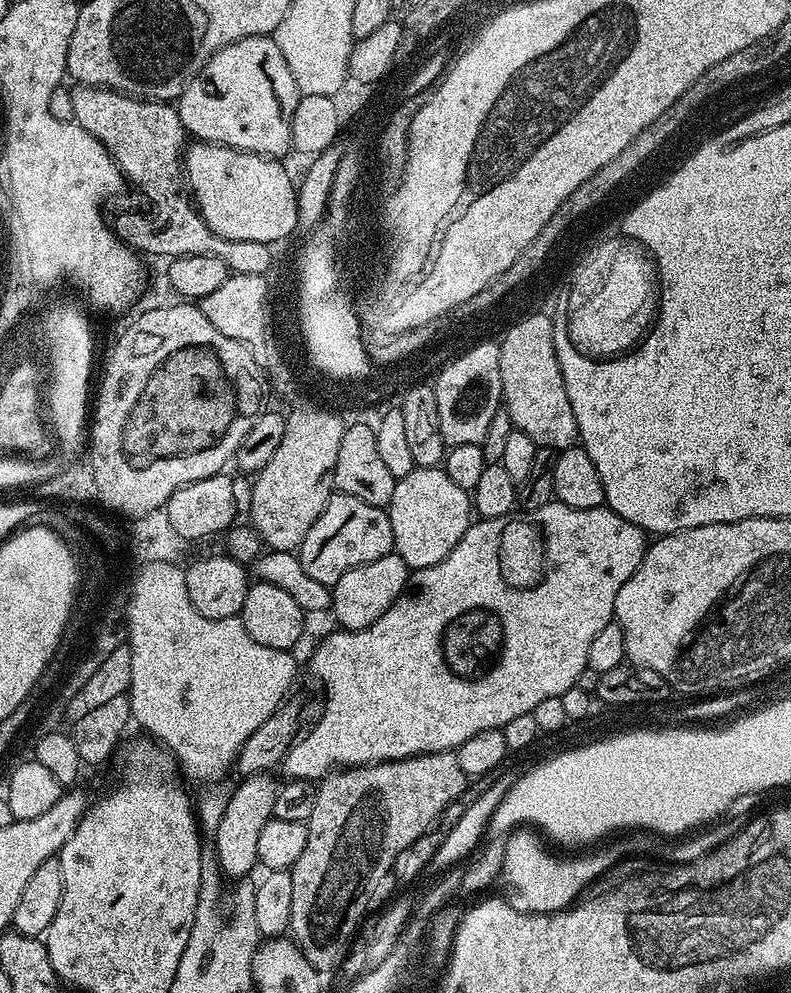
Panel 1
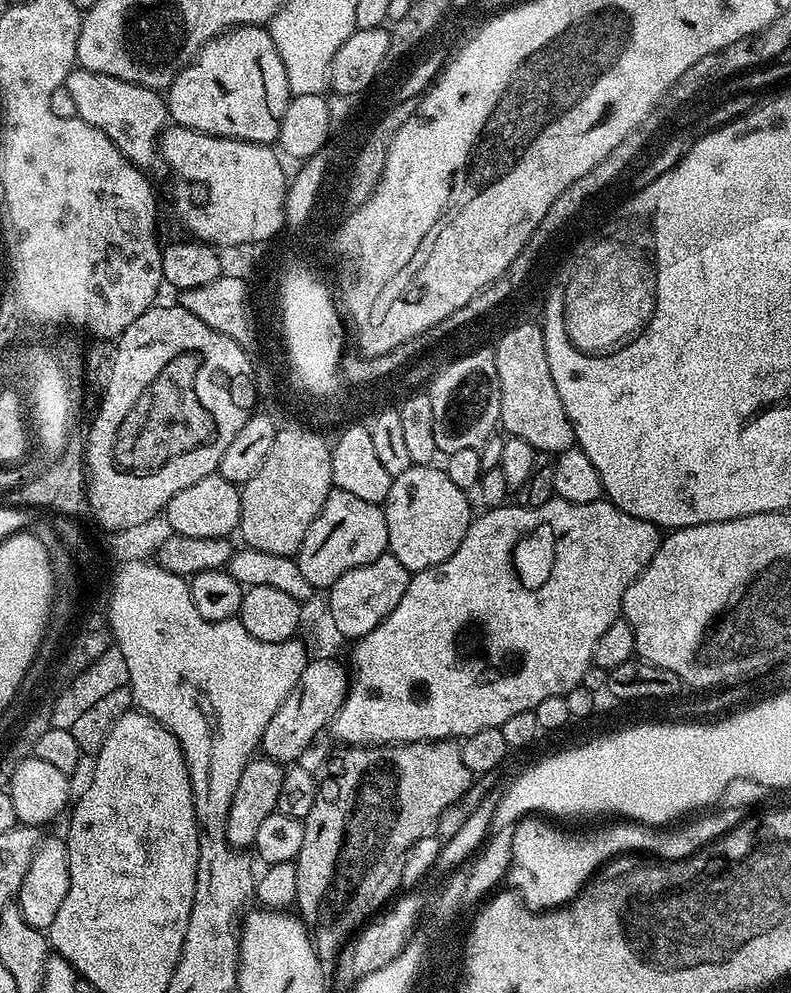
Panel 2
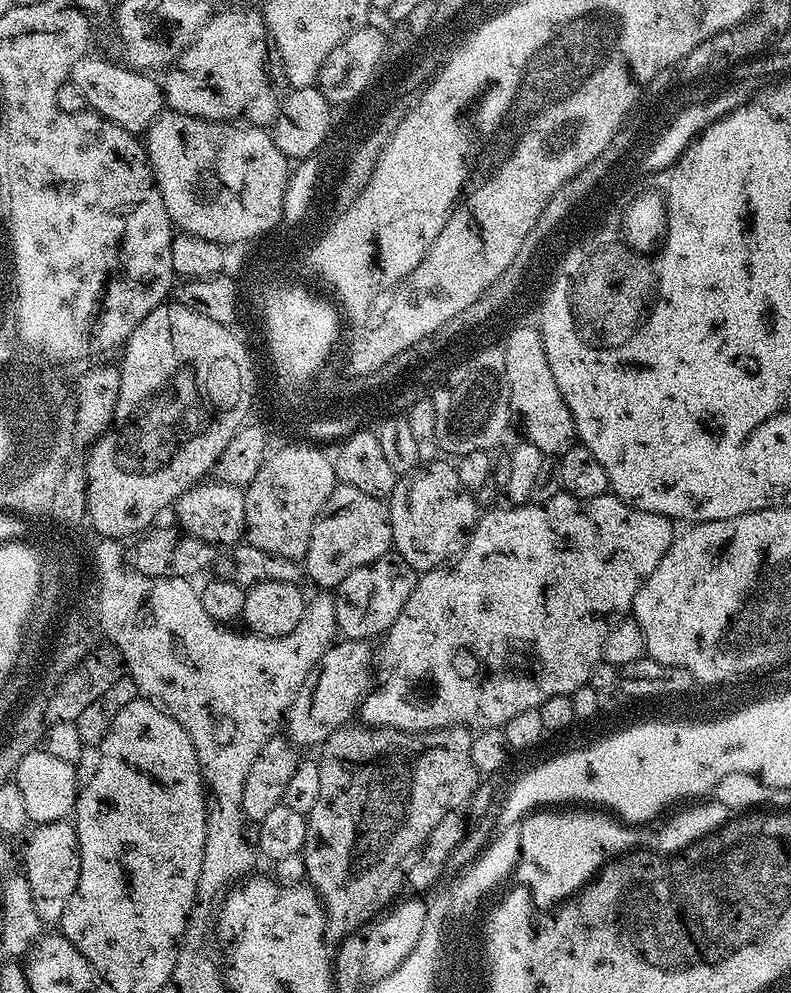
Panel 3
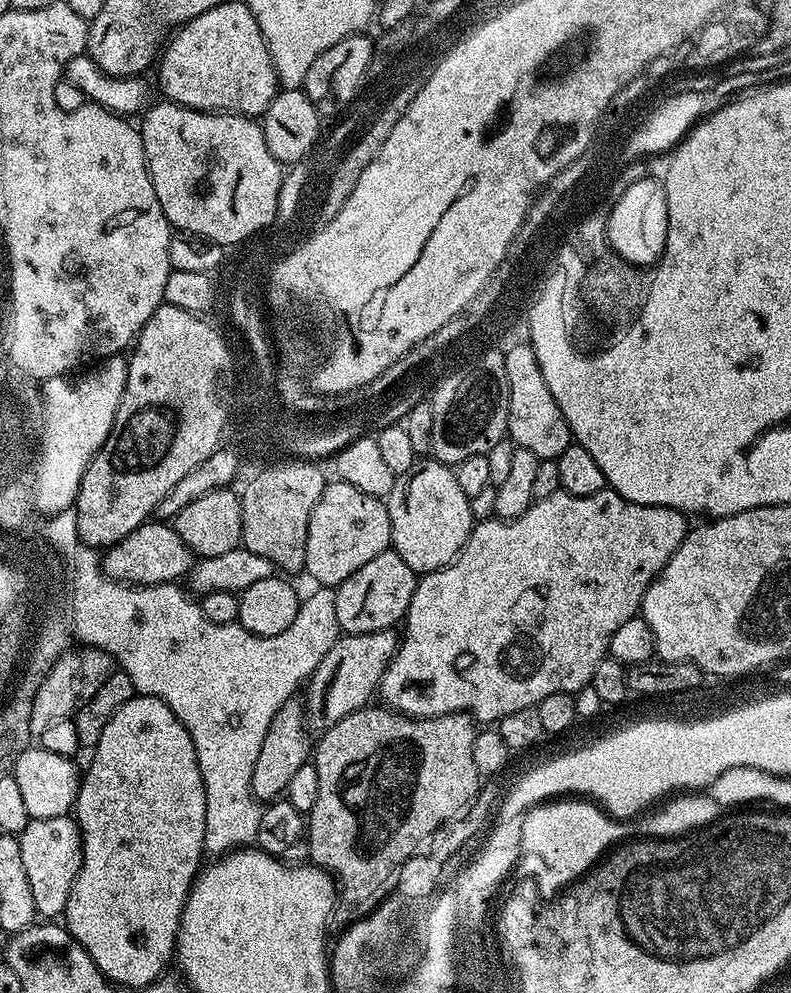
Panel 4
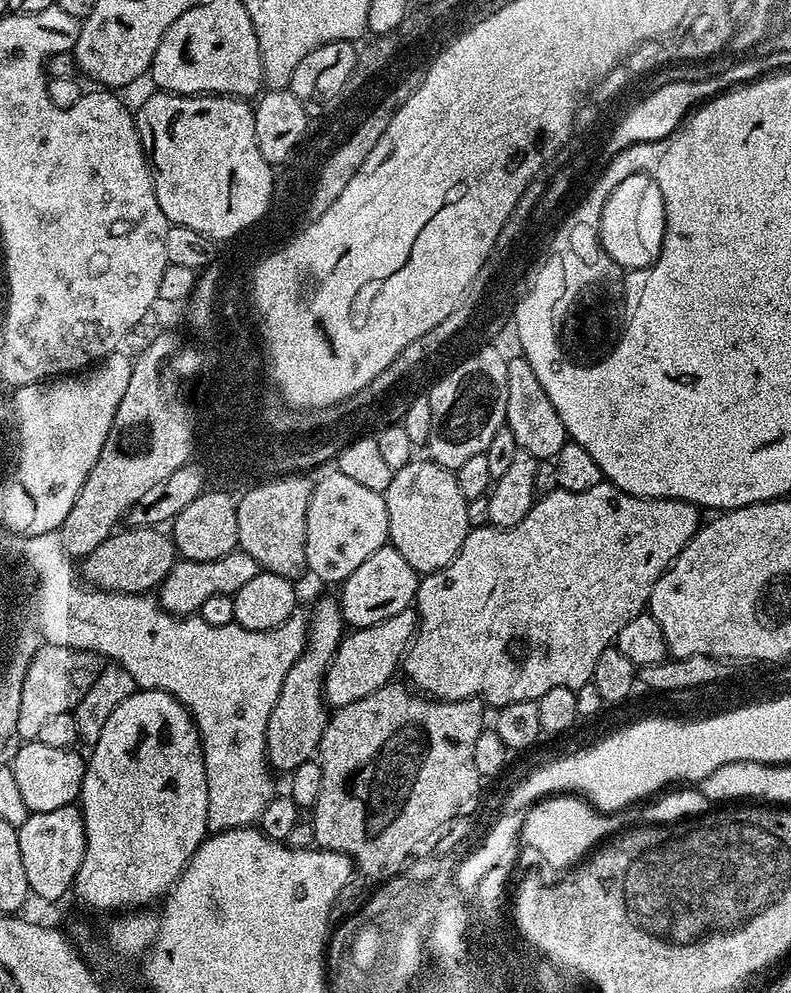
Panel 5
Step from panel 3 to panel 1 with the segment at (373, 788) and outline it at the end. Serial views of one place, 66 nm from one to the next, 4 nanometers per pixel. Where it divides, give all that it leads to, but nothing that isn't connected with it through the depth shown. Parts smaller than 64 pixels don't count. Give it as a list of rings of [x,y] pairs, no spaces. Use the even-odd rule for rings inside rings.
[[[455,751],[431,752],[421,756],[411,756],[405,760],[384,760],[380,764],[362,764],[359,768],[333,771],[319,781],[316,788],[316,801],[314,802],[313,813],[310,814],[306,821],[308,826],[306,850],[302,850],[302,854],[298,854],[298,862],[294,862],[290,869],[292,881],[294,882],[294,891],[290,893],[290,936],[300,948],[300,953],[306,958],[306,962],[310,962],[310,966],[314,966],[317,974],[325,974],[324,972],[335,973],[339,969],[344,956],[347,955],[348,949],[354,937],[360,932],[362,925],[373,913],[385,907],[386,901],[384,902],[384,899],[388,896],[388,875],[393,874],[396,860],[402,854],[402,850],[406,850],[408,846],[426,835],[433,825],[439,821],[443,811],[446,810],[447,804],[459,798],[459,795],[462,794],[464,788],[469,783],[469,776],[464,773],[462,766],[458,766],[458,758]]]

